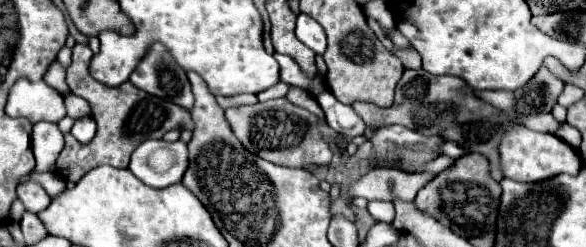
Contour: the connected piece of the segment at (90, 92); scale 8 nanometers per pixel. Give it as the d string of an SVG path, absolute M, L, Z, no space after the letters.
M75 44L73 48L73 62L67 68L67 84L73 94L85 98L91 104L91 116L97 120L97 134L89 144L79 144L70 134L64 135L65 144L57 162L55 172L59 172L65 180L79 182L89 170L101 164L109 164L113 168L127 168L131 152L145 142L145 138L163 138L169 130L191 130L191 114L183 110L181 106L175 106L173 102L149 96L147 92L135 88L131 82L121 84L121 88L109 88L101 82L97 82L89 72L89 62L93 58L93 52L87 44Z

